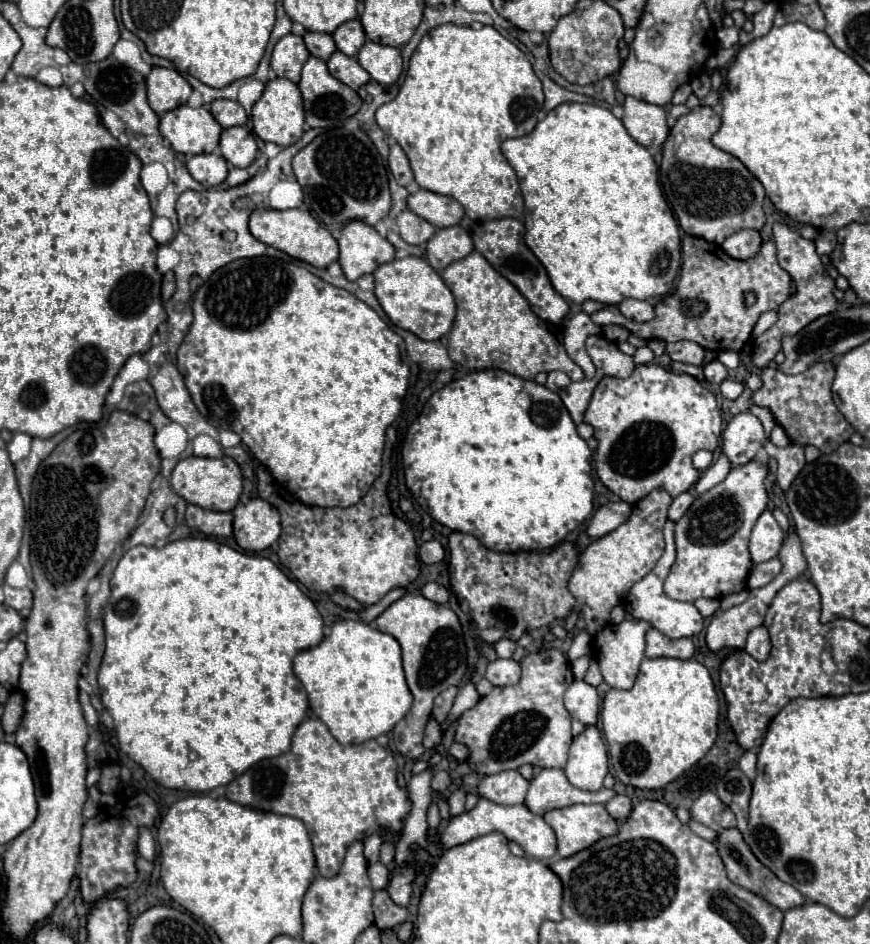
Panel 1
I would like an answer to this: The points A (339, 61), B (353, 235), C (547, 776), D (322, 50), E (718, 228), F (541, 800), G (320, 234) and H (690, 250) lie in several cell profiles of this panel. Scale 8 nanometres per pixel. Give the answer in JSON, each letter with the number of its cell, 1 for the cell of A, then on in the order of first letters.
{"A":1,"B":2,"C":3,"D":4,"E":5,"F":3,"G":6,"H":7}

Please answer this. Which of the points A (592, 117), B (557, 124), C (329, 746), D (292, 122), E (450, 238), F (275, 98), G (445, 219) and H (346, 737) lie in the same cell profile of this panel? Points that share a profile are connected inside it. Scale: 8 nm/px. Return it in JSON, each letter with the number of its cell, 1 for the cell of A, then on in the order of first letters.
{"A":1,"B":1,"C":2,"D":3,"E":4,"F":3,"G":5,"H":6}

